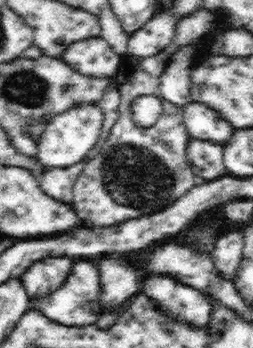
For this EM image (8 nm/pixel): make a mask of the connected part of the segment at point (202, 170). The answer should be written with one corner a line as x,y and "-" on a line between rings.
191,138
186,148
186,157
193,174
204,181
228,174
224,165
224,145

